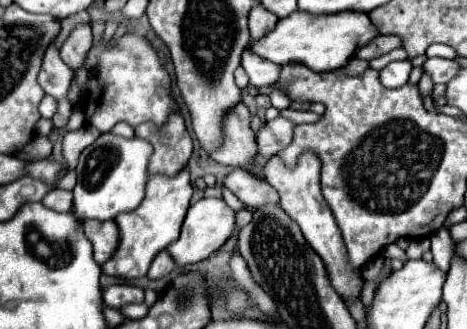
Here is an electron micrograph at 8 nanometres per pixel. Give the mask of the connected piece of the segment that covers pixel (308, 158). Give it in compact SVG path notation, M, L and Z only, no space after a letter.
M307 150L299 156L297 166L289 168L279 156L273 156L265 166L263 166L263 178L279 192L281 202L279 206L289 214L291 220L295 220L303 232L303 238L307 244L323 258L329 274L331 274L331 284L341 296L357 296L361 294L361 270L355 270L347 262L347 252L343 246L341 232L335 224L335 218L327 206L327 202L321 196L321 186L319 186L319 170L321 170L321 160L313 150Z

